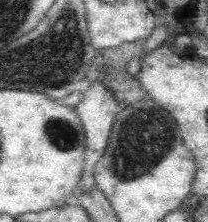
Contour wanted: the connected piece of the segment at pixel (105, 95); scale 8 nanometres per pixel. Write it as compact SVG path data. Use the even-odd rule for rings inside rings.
M87 81L83 97L73 108L80 117L89 151L104 151L109 133L121 107L113 91L101 81Z

